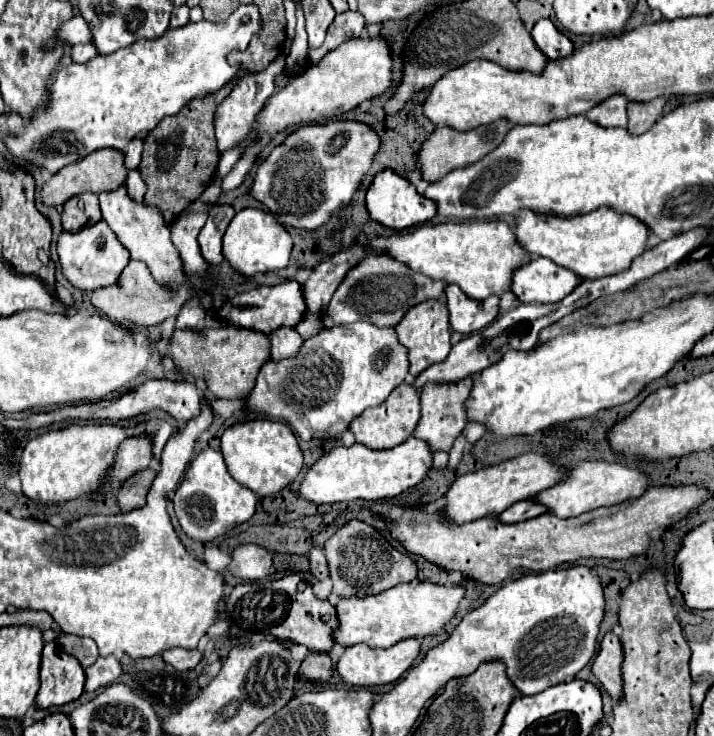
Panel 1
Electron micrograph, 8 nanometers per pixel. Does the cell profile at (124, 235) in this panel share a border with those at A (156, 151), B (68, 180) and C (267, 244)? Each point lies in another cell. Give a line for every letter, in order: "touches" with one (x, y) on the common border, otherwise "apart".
A: touches (159, 210)
B: touches (111, 189)
C: apart

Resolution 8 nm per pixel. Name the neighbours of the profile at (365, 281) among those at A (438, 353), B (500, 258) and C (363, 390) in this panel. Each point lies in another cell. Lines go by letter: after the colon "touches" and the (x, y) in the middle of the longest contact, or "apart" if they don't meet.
A: touches (417, 304)
B: touches (409, 267)
C: touches (359, 321)

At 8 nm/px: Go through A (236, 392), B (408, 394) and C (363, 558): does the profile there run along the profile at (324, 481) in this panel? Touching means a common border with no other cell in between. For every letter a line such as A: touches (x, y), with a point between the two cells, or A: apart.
A: apart
B: touches (383, 449)
C: apart

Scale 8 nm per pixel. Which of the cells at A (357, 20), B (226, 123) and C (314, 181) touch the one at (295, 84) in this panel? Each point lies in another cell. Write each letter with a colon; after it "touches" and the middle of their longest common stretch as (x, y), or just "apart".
A: touches (333, 49)
B: touches (260, 112)
C: touches (310, 123)

